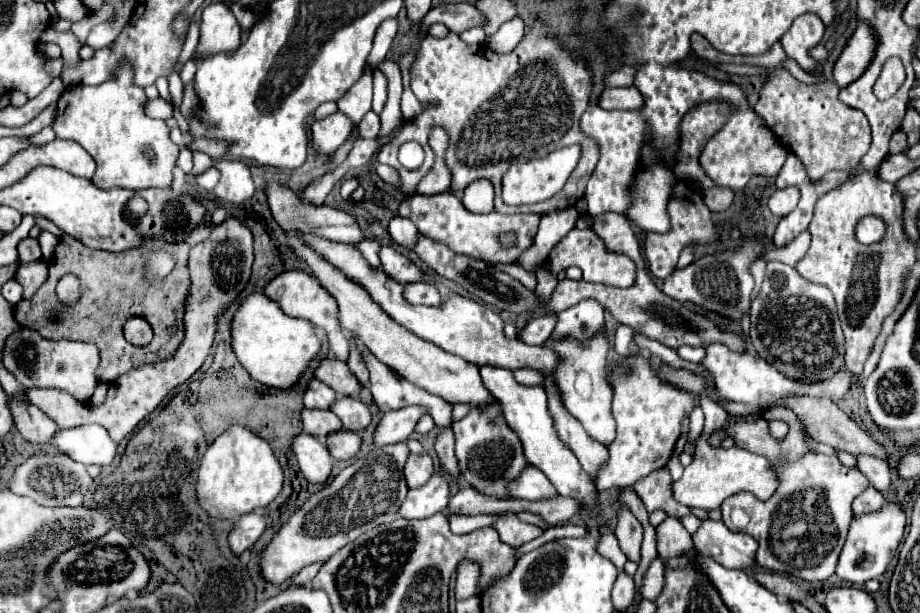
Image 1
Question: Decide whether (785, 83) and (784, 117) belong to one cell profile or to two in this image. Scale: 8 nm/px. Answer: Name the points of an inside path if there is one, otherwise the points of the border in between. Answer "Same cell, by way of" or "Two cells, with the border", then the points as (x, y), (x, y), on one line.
Same cell, by way of (786, 100)

